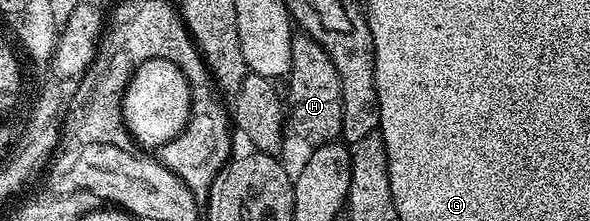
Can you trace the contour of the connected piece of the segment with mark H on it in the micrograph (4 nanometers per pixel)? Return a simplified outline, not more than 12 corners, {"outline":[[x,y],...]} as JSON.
{"outline":[[292,37],[288,126],[310,148],[342,137],[330,53]]}

